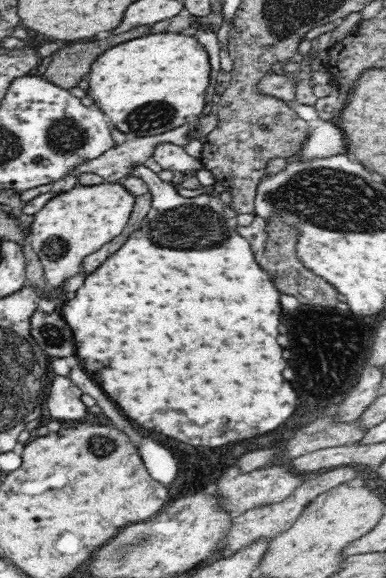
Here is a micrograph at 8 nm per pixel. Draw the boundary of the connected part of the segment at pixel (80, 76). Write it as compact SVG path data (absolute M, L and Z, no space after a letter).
M108 35L106 39L90 43L64 43L51 55L52 60L42 76L68 90L79 87L83 80L89 79L90 65L96 61L98 55L102 55L116 43L120 43L118 35Z

